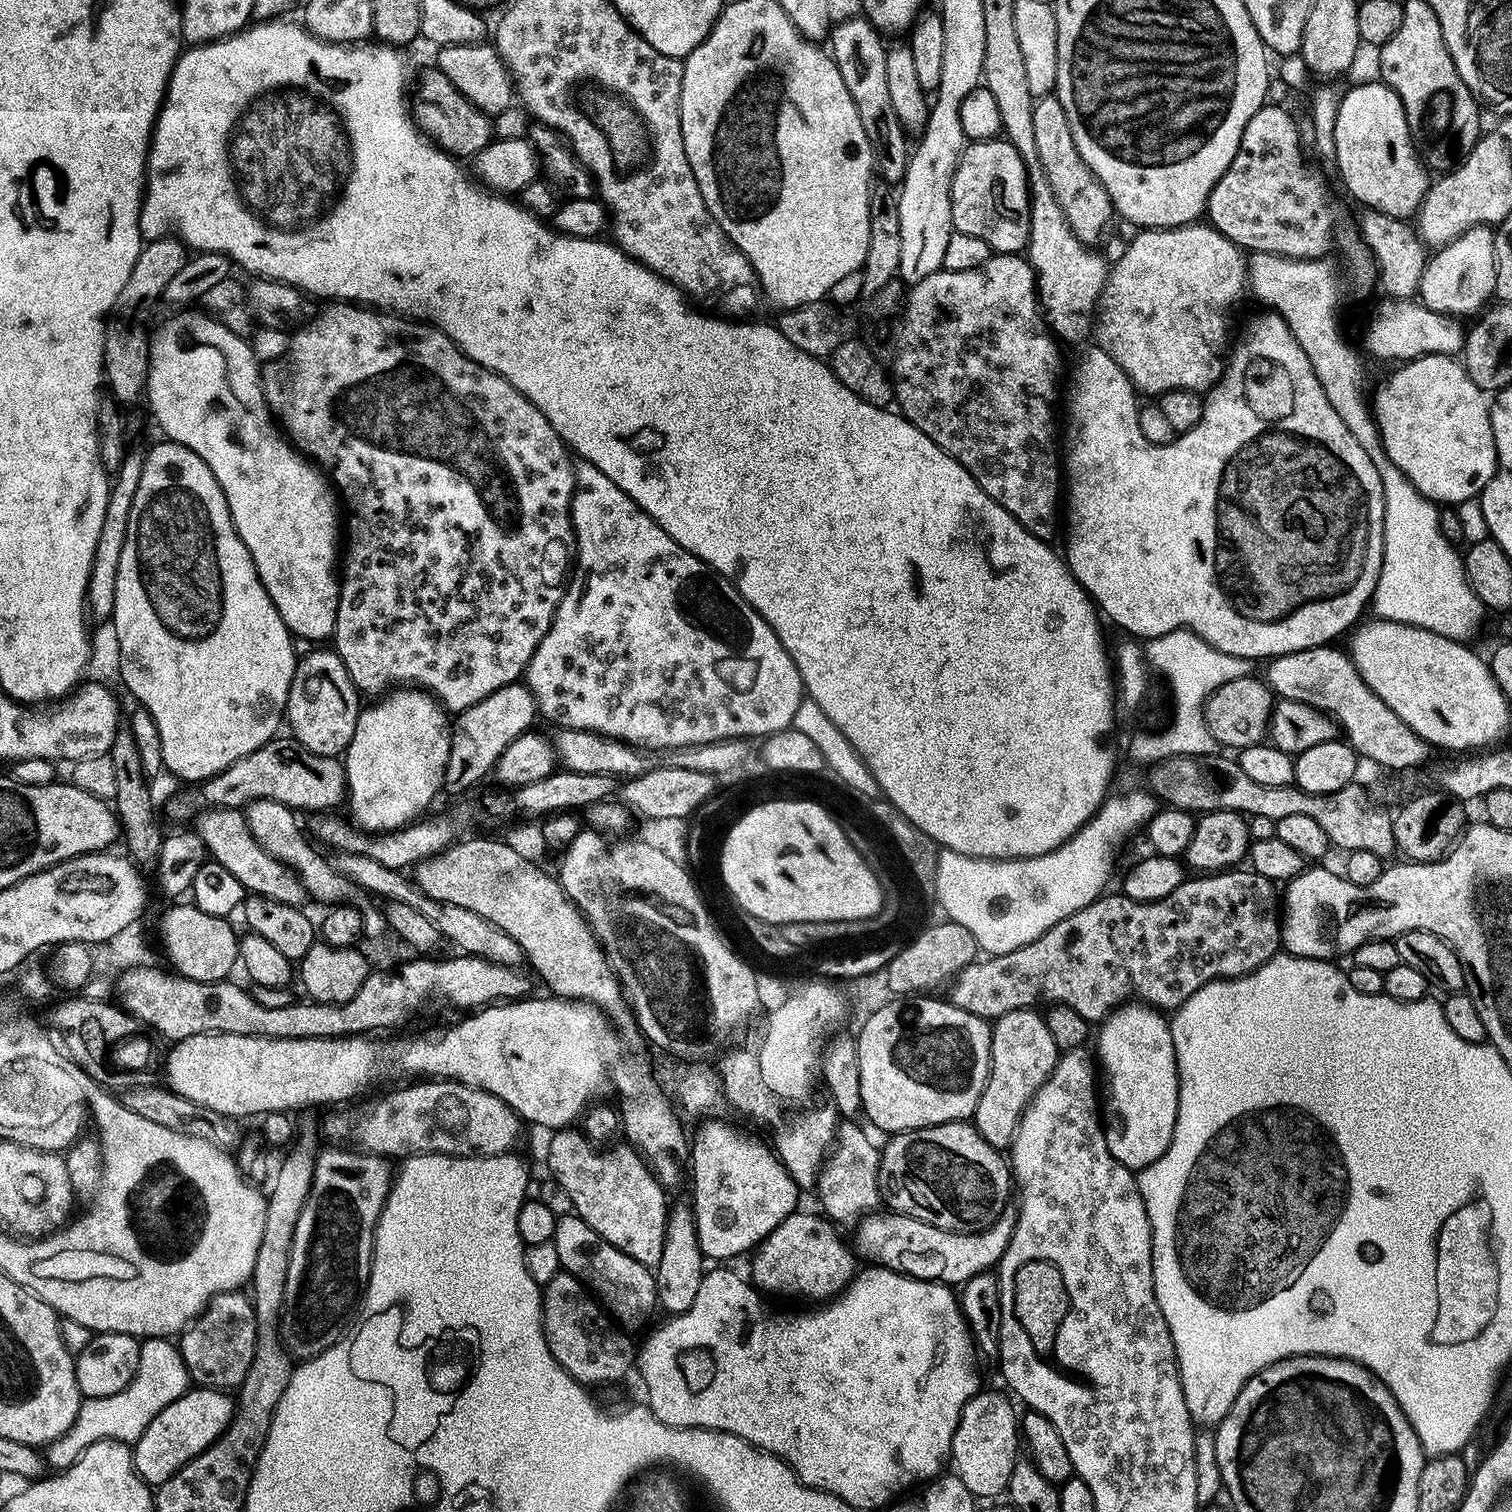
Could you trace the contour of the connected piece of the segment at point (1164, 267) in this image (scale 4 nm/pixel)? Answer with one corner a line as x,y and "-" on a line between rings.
1200,226
1137,231
1106,277
1102,293
1103,343
1128,375
1133,389
1145,392
1148,398
1159,398
1169,392
1204,394
1215,389
1224,378
1230,356
1228,339
1232,336
1228,327
1240,295
1246,292
1246,264
1241,249
1221,232
1211,226
1196,227

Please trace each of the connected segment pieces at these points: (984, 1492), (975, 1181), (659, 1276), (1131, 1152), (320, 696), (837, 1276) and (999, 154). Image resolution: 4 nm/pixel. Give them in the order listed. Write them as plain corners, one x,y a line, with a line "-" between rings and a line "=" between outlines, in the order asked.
981,1390
969,1398
960,1415
950,1460
953,1465
956,1463
954,1475
965,1483
975,1498
1003,1497
1008,1490
1010,1474
1014,1474
1018,1459
1016,1447
1021,1447
1022,1436
1018,1431
1018,1412
1012,1409
1013,1401
1009,1400
1000,1392
=
951,1120
945,1124
931,1124
925,1128
910,1128
906,1132
898,1132
887,1137
888,1140
879,1149
880,1167
878,1169
878,1187
882,1193
883,1203
887,1205
893,1212
903,1212
905,1216
913,1216
922,1222
930,1222
930,1226
938,1226
945,1228
951,1232
979,1232
995,1224
1001,1219
1004,1203
1008,1200
1008,1188
1010,1192
1010,1168
1004,1160
1001,1153
994,1146
990,1146
990,1142
986,1142
986,1138
982,1138
982,1134
976,1129
975,1123
968,1120
=
687,1203
671,1205
670,1211
666,1216
664,1225
664,1249
662,1258
656,1263
654,1275
656,1277
656,1299
661,1309
665,1308
665,1313
675,1314
690,1310
694,1306
694,1298
698,1294
698,1286
703,1280
706,1271
706,1257
700,1250
698,1234
696,1233
696,1219
692,1213
691,1207
=
1135,1002
1136,1004
1128,1004
1117,1006
1104,1017
1100,1028
1100,1056
1098,1052
1098,1064
1102,1069
1102,1080
1108,1083
1108,1105
1103,1105
1102,1108
1102,1127
1104,1130
1104,1137
1106,1138
1106,1146
1110,1150
1110,1154
1118,1162
1122,1162
1122,1166
1139,1170
1141,1168
1148,1168
1158,1158
1162,1158
1162,1154
1166,1154
1166,1150
1172,1141
1174,1134
1174,1126
1178,1118
1178,1098
1180,1097
1180,1075
1178,1074
1178,1066
1176,1065
1176,1051
1174,1050
1174,1038
1172,1037
1172,1025
1169,1017
1165,1015
1159,1008
1145,1006
1143,1003
=
320,646
317,652
308,652
296,662
296,673
288,691
286,724
292,727
295,743
315,756
339,757
354,738
356,719
362,711
356,705
356,694
342,658
331,647
=
803,1210
787,1216
755,1249
751,1283
764,1294
777,1292
780,1296
805,1296
808,1300
816,1300
812,1302
835,1297
854,1275
854,1256
849,1245
847,1248
827,1224
829,1221
824,1220
807,1216
=
993,138
991,140
977,140
969,143
963,149
960,160
957,162
956,172
952,180
952,210
953,226
955,231
962,234
970,234
974,238
982,238
982,242
988,244
989,249
996,254
1020,254
1027,249
1028,233
1032,227
1032,197
1030,195
1030,168
1025,164
1020,152
1011,144
1007,138

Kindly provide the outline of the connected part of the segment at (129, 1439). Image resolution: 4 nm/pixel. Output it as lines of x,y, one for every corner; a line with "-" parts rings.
148,1338
143,1341
140,1365
136,1377
118,1394
102,1398
88,1398
83,1401
76,1415
76,1421
57,1440
46,1448
46,1460
53,1469
63,1470
72,1465
94,1442
99,1440
121,1440
132,1446
140,1440
144,1431
166,1406
187,1392
190,1388
188,1367
180,1356
180,1349
171,1339

